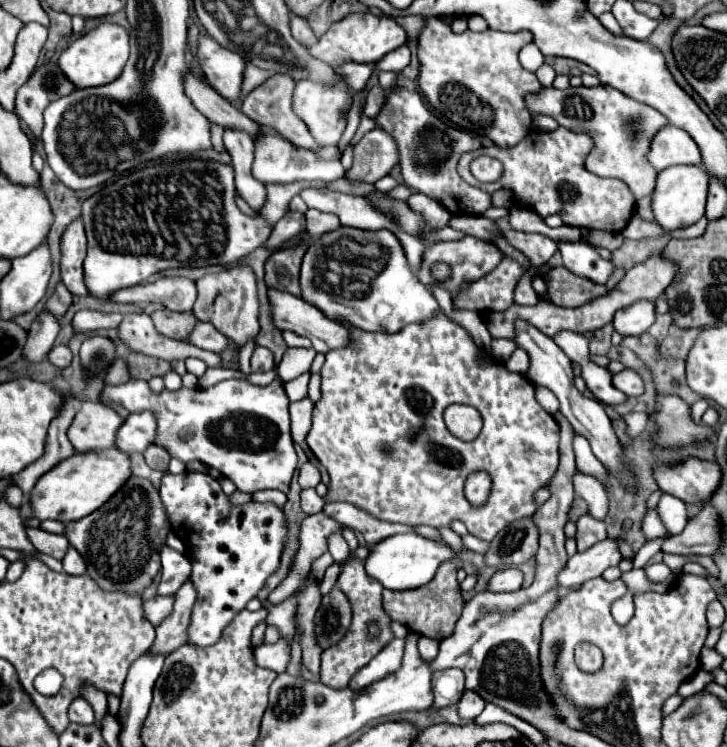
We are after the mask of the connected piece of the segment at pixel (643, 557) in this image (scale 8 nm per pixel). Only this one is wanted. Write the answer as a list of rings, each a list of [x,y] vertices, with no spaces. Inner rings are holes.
[[[668,534],[668,537],[666,537],[666,538],[659,538],[659,539],[647,541],[647,543],[637,552],[637,554],[635,554],[635,557],[634,557],[634,559],[633,559],[633,569],[640,569],[640,568],[643,568],[643,567],[645,566],[645,561],[646,561],[647,559],[650,559],[652,556],[654,556],[654,555],[657,554],[658,552],[660,552],[660,551],[661,551],[661,545],[663,544],[663,541],[665,541],[665,539],[669,538],[670,536],[671,536],[671,535]]]

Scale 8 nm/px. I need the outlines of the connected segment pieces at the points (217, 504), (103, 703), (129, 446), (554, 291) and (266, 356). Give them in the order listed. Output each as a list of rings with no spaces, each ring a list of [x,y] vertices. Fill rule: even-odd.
[[[165,473],[159,493],[173,531],[185,541],[187,553],[193,559],[191,581],[197,589],[197,603],[191,629],[187,629],[189,643],[213,645],[231,617],[257,595],[265,579],[277,569],[287,535],[285,515],[271,503],[249,501],[243,507],[231,507],[219,481],[209,473]]]
[[[83,685],[83,697],[91,703],[91,707],[95,711],[95,725],[101,729],[103,717],[107,715],[107,697],[103,697],[97,689],[91,689],[89,685]]]
[[[151,411],[131,413],[117,433],[117,447],[125,453],[143,453],[149,445],[155,443],[157,435],[157,417]]]
[[[555,267],[547,273],[547,289],[549,289],[549,299],[555,305],[579,307],[587,301],[593,301],[599,295],[597,289],[607,289],[607,287],[575,275],[567,267]]]
[[[255,347],[253,355],[251,355],[251,369],[253,371],[269,371],[273,367],[275,367],[273,353],[265,347]]]

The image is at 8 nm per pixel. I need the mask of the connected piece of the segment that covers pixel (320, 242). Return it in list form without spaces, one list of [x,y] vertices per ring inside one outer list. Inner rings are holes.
[[[335,229],[323,237],[319,237],[313,245],[307,247],[303,265],[301,265],[301,299],[313,307],[317,307],[327,319],[337,321],[337,323],[349,323],[357,329],[369,331],[369,333],[399,333],[405,325],[411,323],[425,323],[427,319],[435,317],[439,311],[439,305],[435,301],[435,297],[423,287],[419,285],[415,273],[409,269],[407,259],[403,255],[403,249],[397,241],[397,237],[393,233],[383,231],[371,231],[371,233],[363,233],[361,229]],[[341,237],[349,237],[355,243],[363,243],[363,241],[371,241],[377,243],[381,249],[387,251],[385,255],[385,263],[381,265],[379,273],[369,281],[369,293],[361,299],[351,299],[351,297],[341,297],[339,293],[333,291],[333,285],[329,283],[329,289],[323,289],[323,277],[319,277],[317,273],[317,261],[323,259],[323,253],[329,245],[335,245]]]

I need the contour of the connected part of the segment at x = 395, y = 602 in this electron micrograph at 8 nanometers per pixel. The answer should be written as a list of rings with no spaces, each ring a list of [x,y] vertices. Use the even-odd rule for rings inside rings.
[[[445,561],[443,569],[439,569],[435,579],[431,579],[431,585],[427,585],[423,589],[413,589],[411,593],[391,593],[385,589],[383,591],[385,613],[391,617],[391,621],[399,621],[401,625],[405,625],[409,631],[413,631],[417,635],[425,635],[425,637],[431,637],[437,641],[441,641],[443,637],[449,637],[453,633],[455,623],[461,617],[461,609],[465,605],[465,599],[461,595],[455,573],[457,573],[457,565],[453,561]],[[421,599],[423,599],[423,613],[421,613]]]

